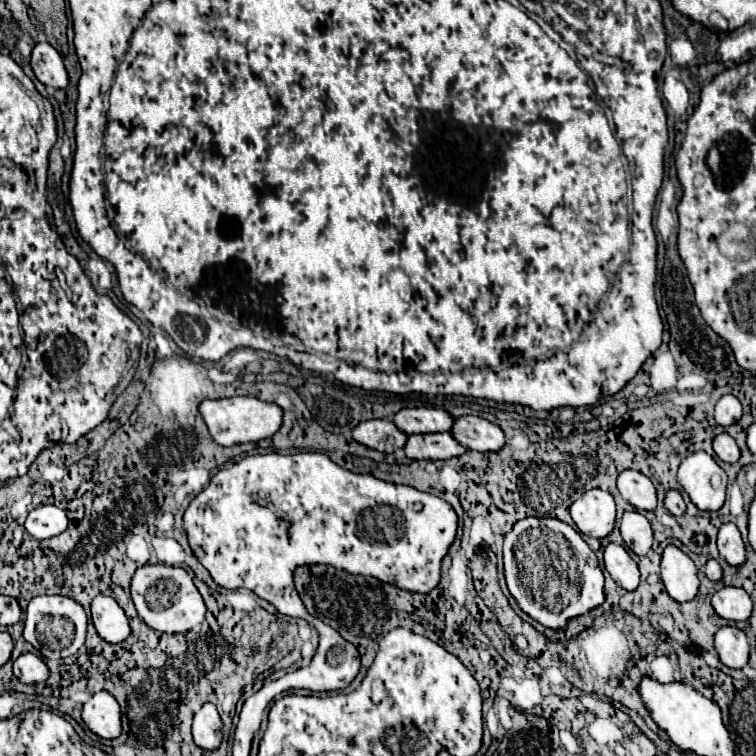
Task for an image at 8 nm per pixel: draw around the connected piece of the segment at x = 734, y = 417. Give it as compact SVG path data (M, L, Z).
M723 395L715 405L715 421L723 427L729 427L741 419L741 403L733 395Z

